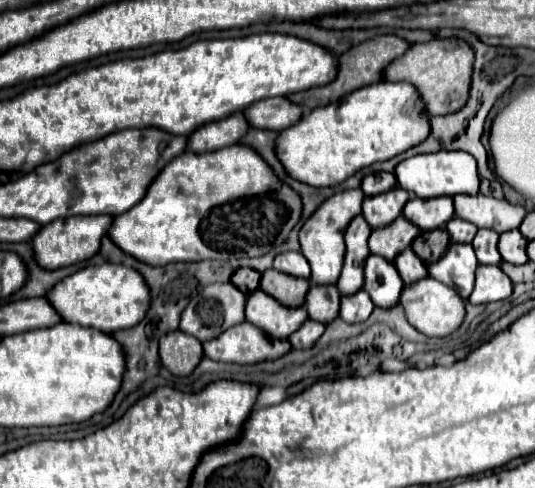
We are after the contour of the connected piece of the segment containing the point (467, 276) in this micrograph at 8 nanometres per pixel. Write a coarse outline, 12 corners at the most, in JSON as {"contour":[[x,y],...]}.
{"contour":[[450,244],[428,274],[468,298],[478,262],[472,244]]}

